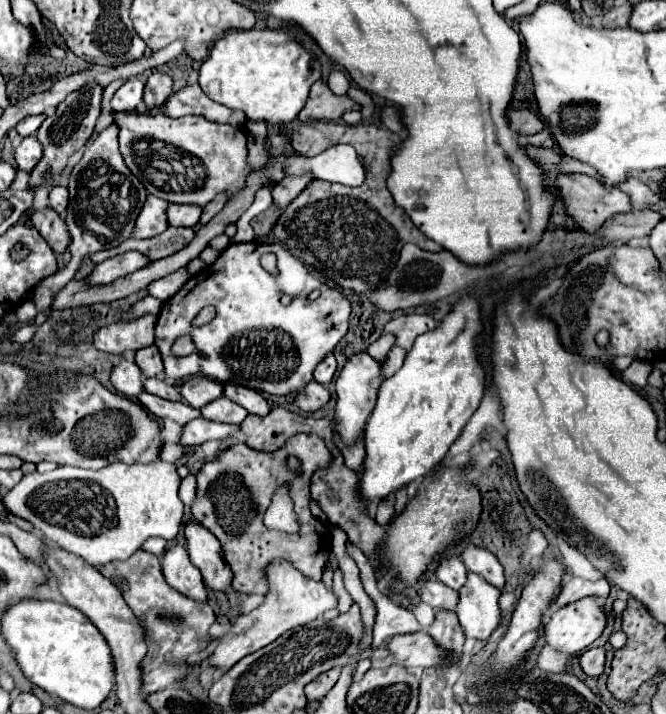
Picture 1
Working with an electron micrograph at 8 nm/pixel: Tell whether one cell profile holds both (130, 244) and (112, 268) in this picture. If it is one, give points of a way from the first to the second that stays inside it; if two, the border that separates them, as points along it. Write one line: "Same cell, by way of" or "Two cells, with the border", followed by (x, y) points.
Two cells, with the border (96, 264), (101, 264), (108, 258), (130, 250), (142, 252), (142, 254), (146, 254), (153, 261)

